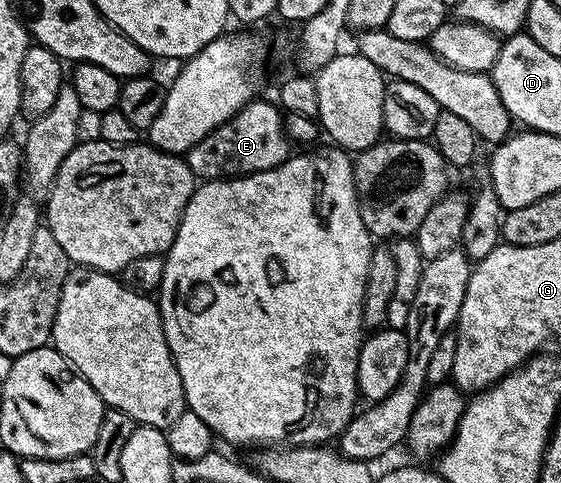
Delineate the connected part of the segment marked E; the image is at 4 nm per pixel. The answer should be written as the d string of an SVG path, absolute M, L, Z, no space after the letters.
M256 99L249 102L237 115L233 115L221 127L214 129L201 143L197 143L188 153L185 160L191 168L192 175L200 182L222 181L233 177L248 177L251 173L264 173L285 164L293 153L293 142L285 128L285 117L278 104Z

